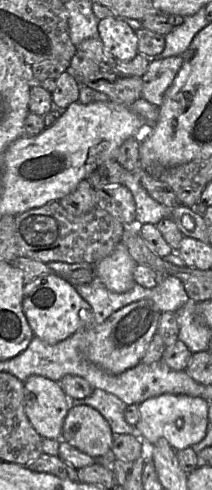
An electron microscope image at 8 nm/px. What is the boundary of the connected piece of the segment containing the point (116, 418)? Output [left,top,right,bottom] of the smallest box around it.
[73,388,134,434]

